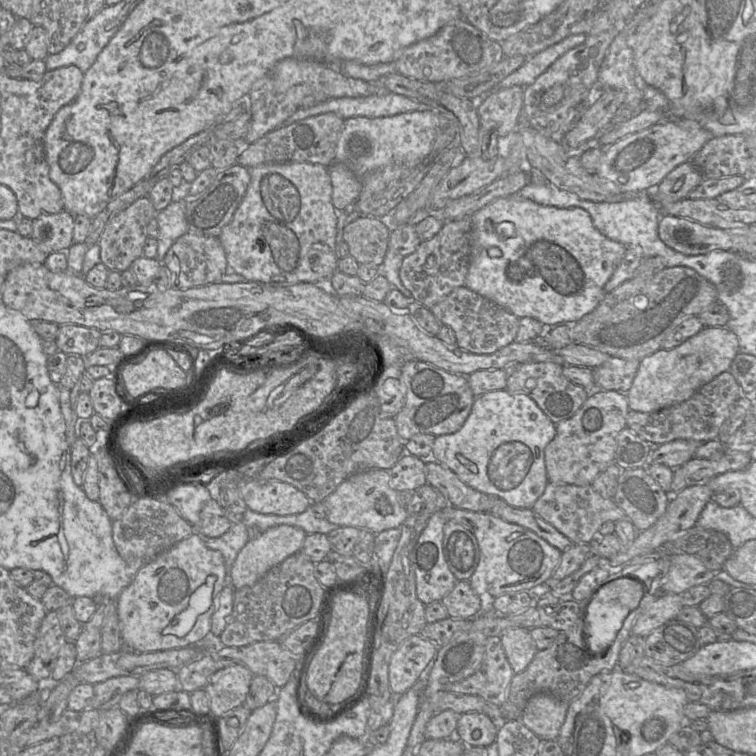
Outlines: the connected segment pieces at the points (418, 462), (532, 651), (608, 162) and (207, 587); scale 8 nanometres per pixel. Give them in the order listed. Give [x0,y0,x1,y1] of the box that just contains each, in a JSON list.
[[388,453,430,491],[499,627,538,674],[594,119,712,193],[115,532,225,652]]

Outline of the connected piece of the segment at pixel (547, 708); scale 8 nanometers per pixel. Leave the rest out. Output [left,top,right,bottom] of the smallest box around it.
[520,693,568,741]

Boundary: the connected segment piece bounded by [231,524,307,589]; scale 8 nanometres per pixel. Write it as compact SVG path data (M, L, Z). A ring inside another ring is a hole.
M281 524L261 532L239 551L231 570L232 587L240 589L257 583L272 567L300 552L307 533L296 526Z

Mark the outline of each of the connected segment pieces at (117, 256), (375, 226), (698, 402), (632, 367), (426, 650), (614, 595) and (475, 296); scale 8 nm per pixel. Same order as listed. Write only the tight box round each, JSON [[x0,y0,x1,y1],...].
[[98,196,157,272],[343,216,389,266],[626,370,744,444],[592,357,640,394],[388,635,437,696],[584,578,644,654],[430,286,519,354]]

